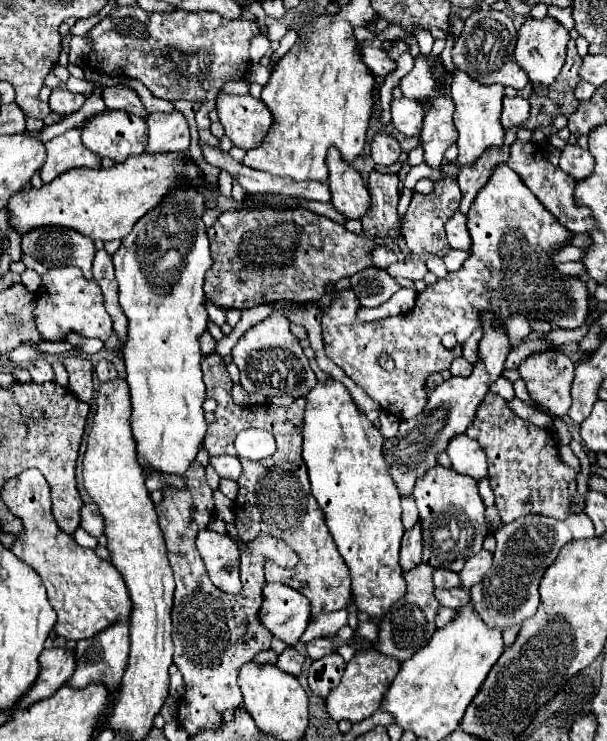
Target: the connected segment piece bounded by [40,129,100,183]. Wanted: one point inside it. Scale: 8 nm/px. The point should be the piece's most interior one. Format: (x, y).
(66, 151)

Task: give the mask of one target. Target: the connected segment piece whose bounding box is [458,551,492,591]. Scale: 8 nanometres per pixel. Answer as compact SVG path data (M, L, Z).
M480 551L478 555L470 557L466 563L464 563L464 569L458 573L460 575L460 587L462 589L470 589L472 585L480 583L484 579L484 575L488 573L488 569L492 567L492 553L488 551Z

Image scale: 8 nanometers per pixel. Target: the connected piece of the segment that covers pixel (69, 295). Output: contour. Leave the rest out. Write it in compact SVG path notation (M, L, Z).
M78 267L48 269L48 273L42 275L42 283L36 291L34 319L38 333L44 341L50 343L64 341L66 335L72 331L82 337L96 337L102 341L106 341L112 335L112 319L110 315L106 315L102 291L98 283L94 283L94 279L84 279Z

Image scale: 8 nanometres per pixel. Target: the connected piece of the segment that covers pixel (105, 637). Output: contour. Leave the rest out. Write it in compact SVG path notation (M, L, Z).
M128 621L112 623L110 627L106 627L106 631L100 631L90 639L80 639L76 645L76 671L66 685L78 689L86 687L86 683L106 683L110 691L116 691L120 687L120 679L128 663L128 629Z

